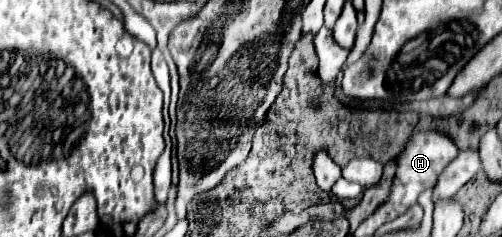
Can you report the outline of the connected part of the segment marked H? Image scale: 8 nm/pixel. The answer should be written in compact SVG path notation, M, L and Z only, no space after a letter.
M420 132L416 136L412 136L404 150L398 156L398 170L394 176L394 186L396 192L390 194L390 220L400 216L402 212L406 212L410 206L418 204L418 196L430 186L438 182L438 176L442 174L442 170L458 156L458 148L454 146L454 142L450 138L446 138L444 134L434 134L434 132Z

